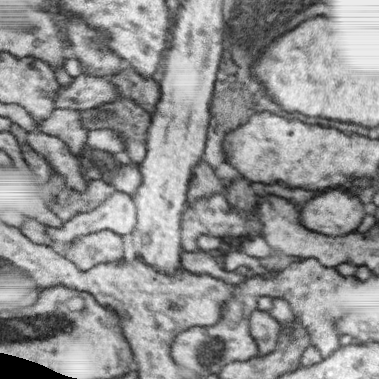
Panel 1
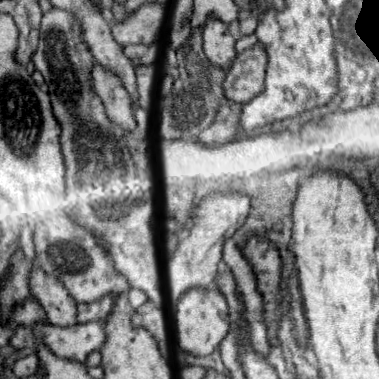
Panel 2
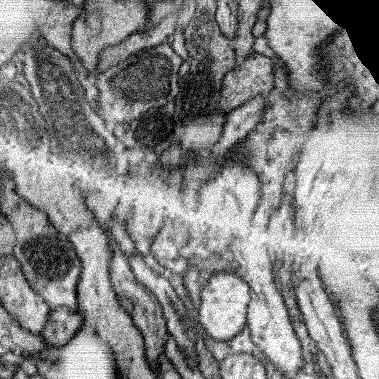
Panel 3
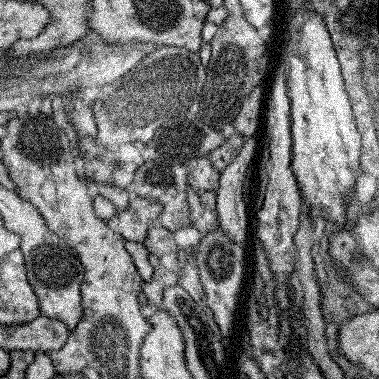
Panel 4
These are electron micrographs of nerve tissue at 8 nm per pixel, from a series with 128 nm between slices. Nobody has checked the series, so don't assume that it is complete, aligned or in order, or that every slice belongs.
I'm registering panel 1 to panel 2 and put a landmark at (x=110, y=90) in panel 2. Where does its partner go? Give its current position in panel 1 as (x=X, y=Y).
(x=68, y=242)

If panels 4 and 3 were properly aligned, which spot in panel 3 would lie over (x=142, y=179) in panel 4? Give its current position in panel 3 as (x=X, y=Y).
(x=120, y=168)

